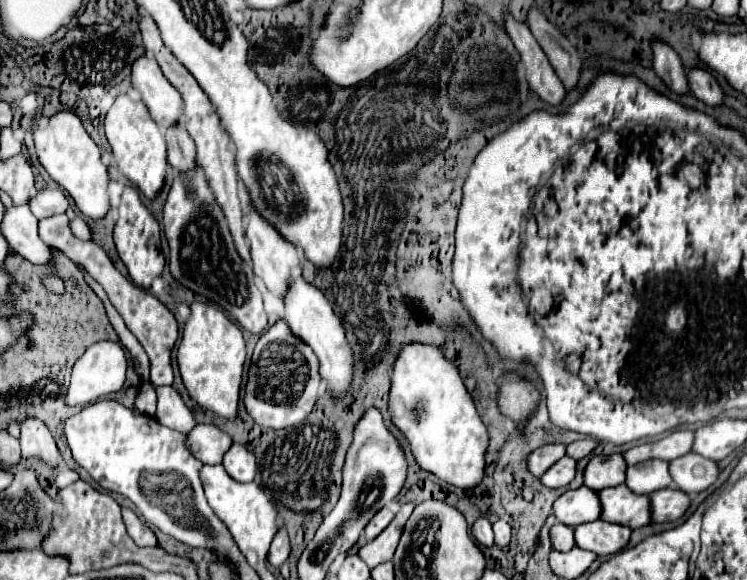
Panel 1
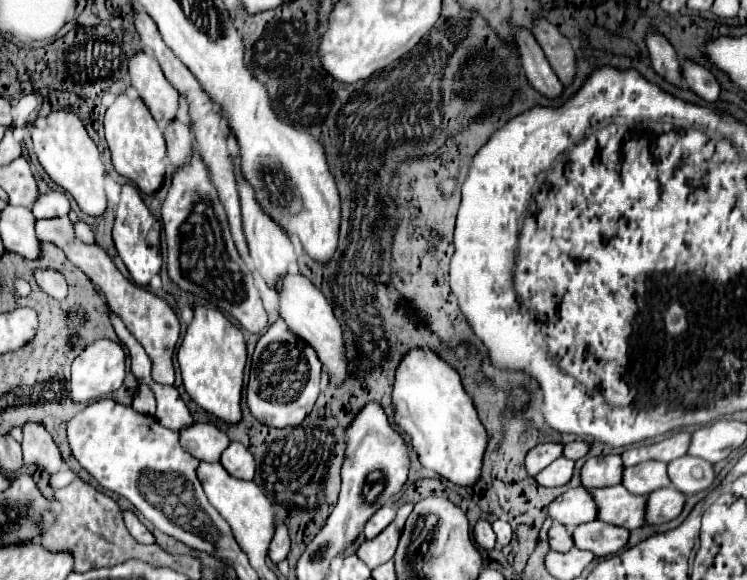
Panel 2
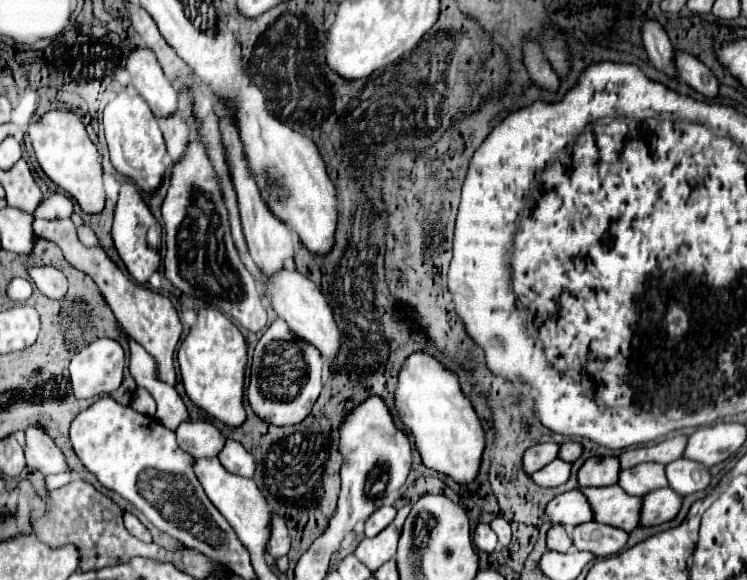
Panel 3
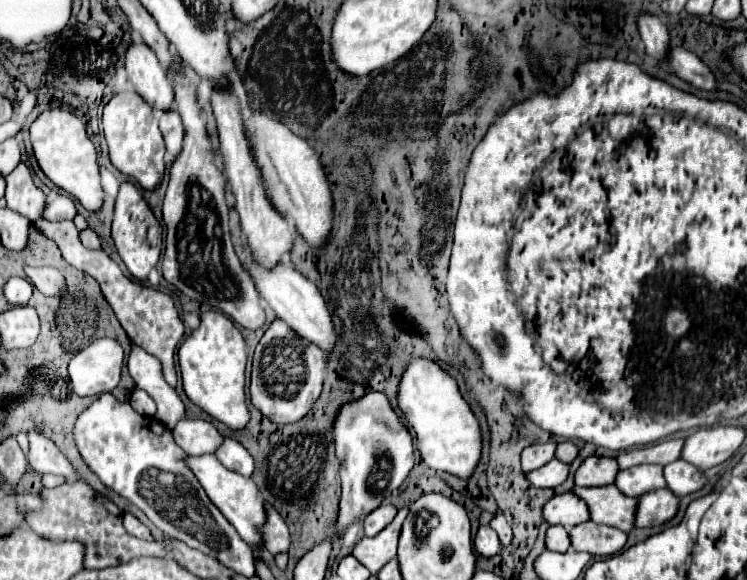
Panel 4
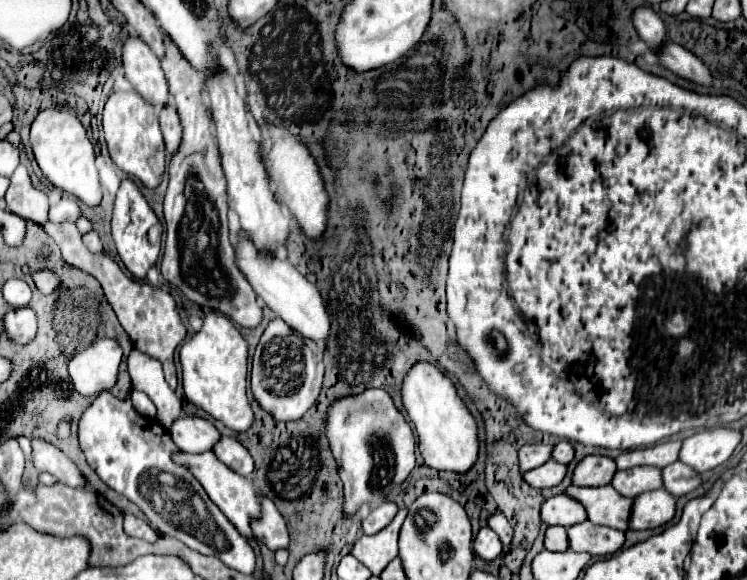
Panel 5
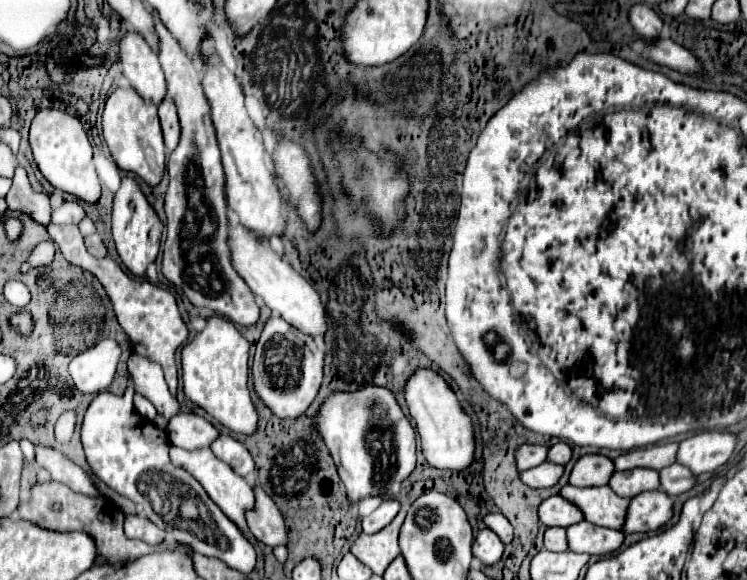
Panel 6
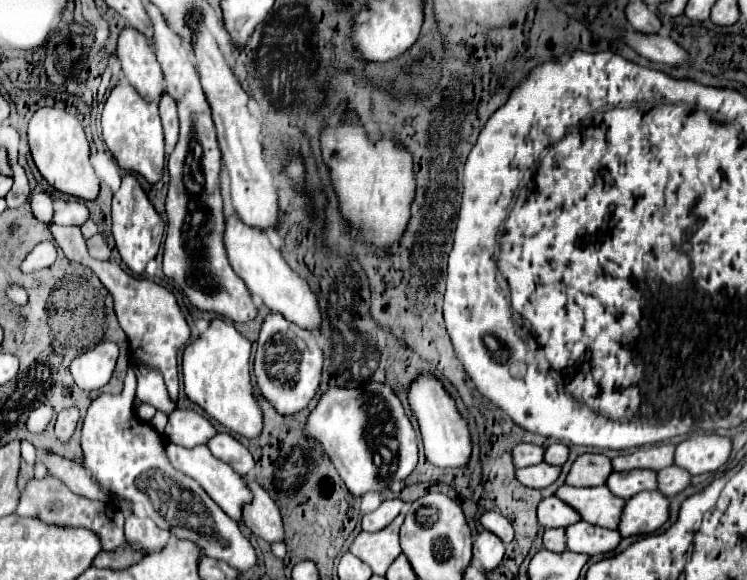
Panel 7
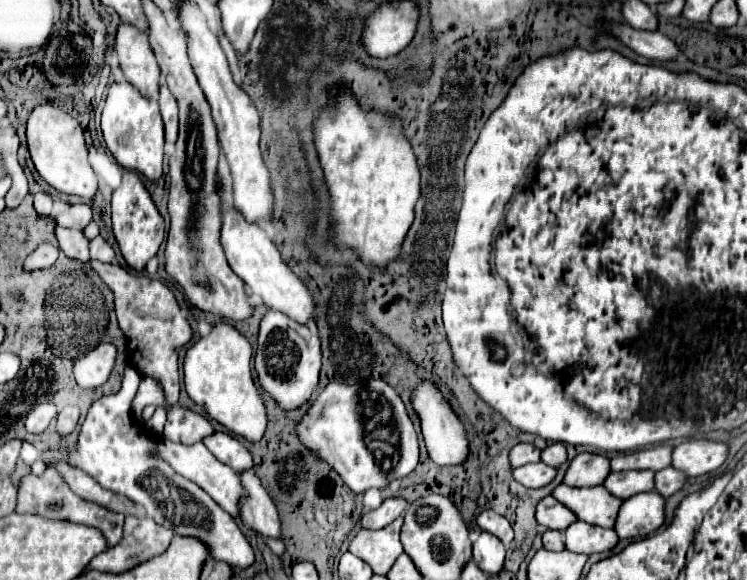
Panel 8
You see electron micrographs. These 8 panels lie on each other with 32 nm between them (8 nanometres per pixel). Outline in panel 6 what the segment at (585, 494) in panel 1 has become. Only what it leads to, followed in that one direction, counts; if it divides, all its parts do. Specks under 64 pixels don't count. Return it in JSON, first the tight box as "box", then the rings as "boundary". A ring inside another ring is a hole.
{"box":[538,496,584,528],"boundary":[[[562,496],[546,498],[538,508],[538,518],[548,528],[552,528],[552,526],[568,528],[568,526],[584,520],[582,512],[574,504],[568,504],[568,500],[564,500]]]}

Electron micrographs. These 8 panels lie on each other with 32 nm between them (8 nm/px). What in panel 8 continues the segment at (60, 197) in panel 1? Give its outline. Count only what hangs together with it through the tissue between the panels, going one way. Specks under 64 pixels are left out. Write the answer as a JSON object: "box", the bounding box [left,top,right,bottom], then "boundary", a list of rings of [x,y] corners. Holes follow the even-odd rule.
{"box":[56,204,92,230],"boundary":[[[72,204],[70,212],[56,216],[56,222],[58,222],[58,226],[84,230],[92,222],[92,208],[88,204]]]}

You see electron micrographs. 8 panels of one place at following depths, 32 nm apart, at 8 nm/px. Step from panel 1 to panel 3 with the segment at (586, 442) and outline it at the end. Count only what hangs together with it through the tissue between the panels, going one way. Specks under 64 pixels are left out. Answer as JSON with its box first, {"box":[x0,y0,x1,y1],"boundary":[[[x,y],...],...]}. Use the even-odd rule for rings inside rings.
{"box":[558,442,582,462],"boundary":[[[564,442],[560,444],[560,452],[558,452],[558,458],[562,458],[564,462],[574,462],[576,458],[580,458],[582,454],[582,446],[576,444],[576,442]]]}

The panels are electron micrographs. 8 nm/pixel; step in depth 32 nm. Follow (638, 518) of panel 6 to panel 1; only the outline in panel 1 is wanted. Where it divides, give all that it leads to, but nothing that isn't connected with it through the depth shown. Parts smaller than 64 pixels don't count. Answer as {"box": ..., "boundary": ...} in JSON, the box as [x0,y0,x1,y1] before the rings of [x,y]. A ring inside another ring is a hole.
{"box":[650,488,690,522],"boundary":[[[662,488],[650,494],[650,518],[652,522],[672,522],[678,520],[690,504],[688,494],[676,488]]]}

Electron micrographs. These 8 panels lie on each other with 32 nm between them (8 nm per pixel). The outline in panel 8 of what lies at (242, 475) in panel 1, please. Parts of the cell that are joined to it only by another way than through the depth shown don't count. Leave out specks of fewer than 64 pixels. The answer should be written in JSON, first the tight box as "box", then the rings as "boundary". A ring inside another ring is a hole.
{"box":[202,432,252,472],"boundary":[[[214,432],[214,434],[206,436],[202,442],[220,462],[228,464],[236,472],[252,468],[250,452],[232,434],[228,434],[228,432]]]}

